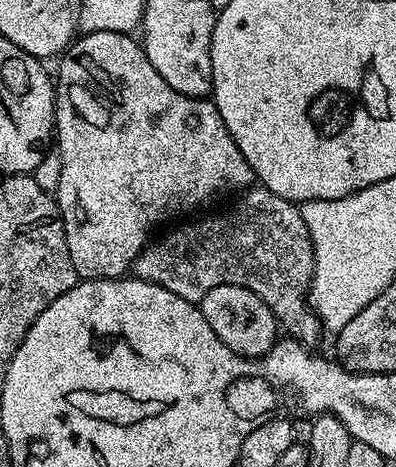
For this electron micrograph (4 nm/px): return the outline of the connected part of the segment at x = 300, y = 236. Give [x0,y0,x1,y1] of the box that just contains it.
[131,187,322,347]

